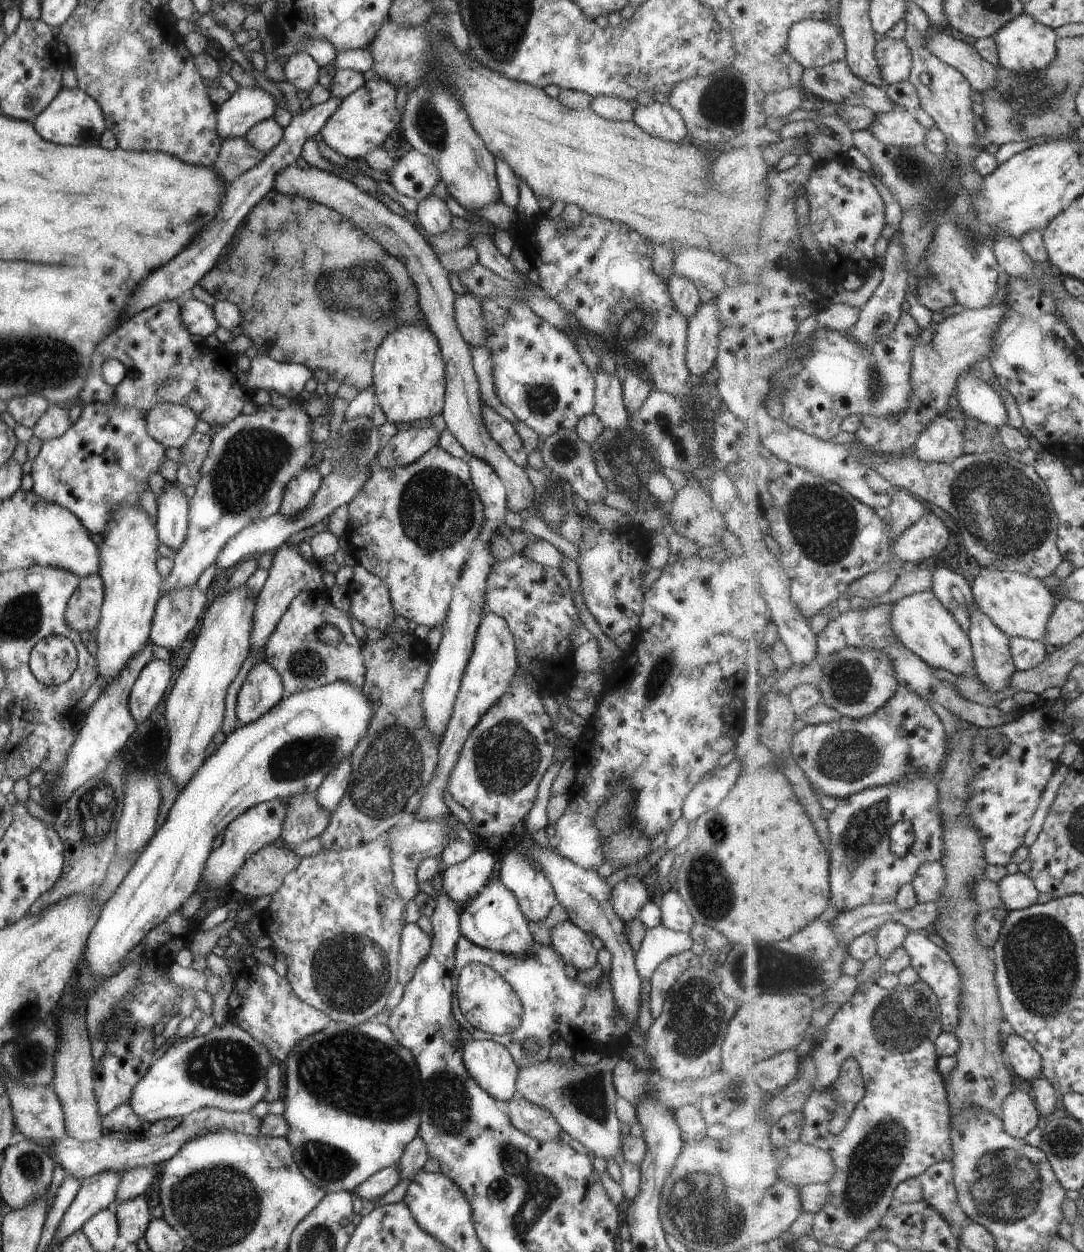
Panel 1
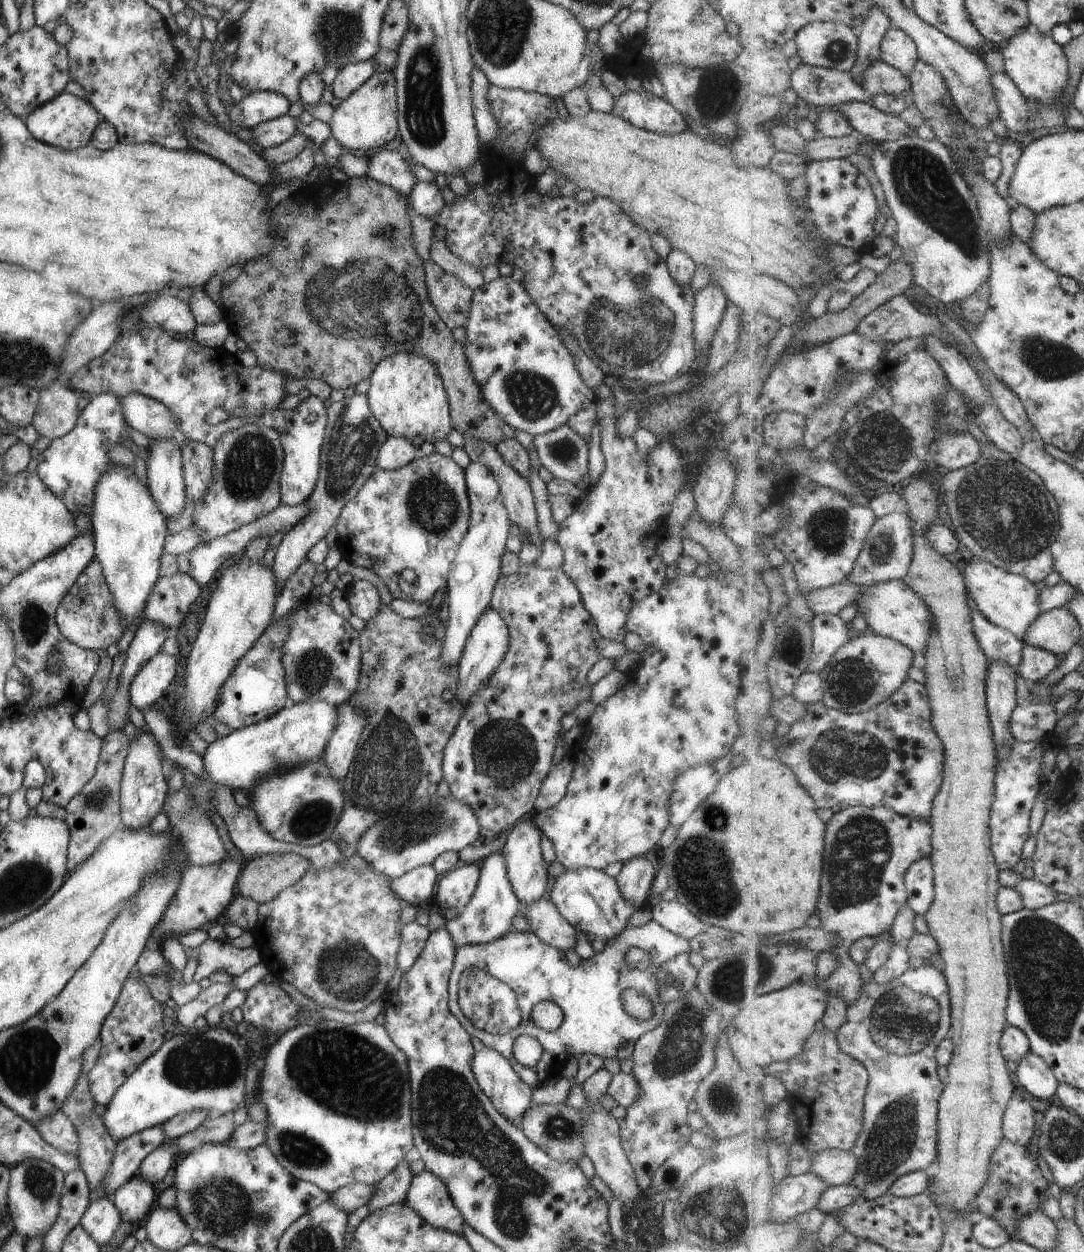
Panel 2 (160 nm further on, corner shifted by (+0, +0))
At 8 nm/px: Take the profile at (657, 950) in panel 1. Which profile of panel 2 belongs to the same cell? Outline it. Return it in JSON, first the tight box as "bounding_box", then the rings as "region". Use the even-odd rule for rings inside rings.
{"bounding_box":[448,920,689,1087],"region":[[[651,920],[638,927],[626,926],[601,951],[596,952],[580,964],[568,965],[562,950],[545,944],[531,931],[505,931],[504,935],[485,944],[458,946],[454,949],[452,971],[448,978],[448,1009],[462,1024],[470,1037],[477,1038],[484,1047],[497,1051],[509,1061],[517,1076],[530,1087],[543,1086],[545,1080],[560,1078],[560,1070],[569,1058],[580,1058],[582,1054],[593,1054],[601,1058],[621,1060],[630,1058],[634,1042],[644,1032],[657,1026],[664,1003],[658,997],[657,967],[676,954],[689,952],[688,940],[665,930]],[[639,947],[650,954],[650,964],[645,970],[629,970],[625,966],[624,954],[628,948]],[[475,967],[493,978],[504,982],[516,996],[520,1012],[520,1023],[506,1033],[492,1035],[475,1028],[458,1005],[458,980],[462,970]],[[632,988],[641,991],[652,1004],[652,1014],[640,1021],[629,1016],[622,1007],[618,996],[622,990]],[[540,1000],[554,1002],[562,1010],[563,1020],[555,1030],[543,1031],[531,1022],[531,1008]],[[519,1035],[529,1035],[541,1045],[539,1060],[530,1067],[521,1066],[512,1053],[512,1044]]]}

